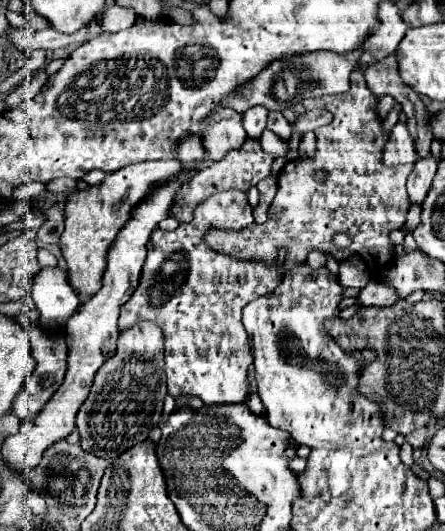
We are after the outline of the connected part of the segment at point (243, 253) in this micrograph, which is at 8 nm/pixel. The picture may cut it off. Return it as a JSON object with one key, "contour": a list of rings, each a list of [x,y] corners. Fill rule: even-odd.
{"contour":[[[356,68],[350,76],[350,92],[324,98],[304,100],[306,110],[328,108],[334,116],[332,122],[316,130],[316,154],[306,160],[288,162],[278,174],[278,192],[268,208],[266,224],[252,224],[242,232],[210,230],[206,242],[232,254],[236,258],[256,258],[272,262],[280,248],[286,250],[286,266],[306,260],[306,254],[314,248],[330,252],[336,260],[350,256],[362,258],[370,270],[380,270],[392,260],[392,244],[388,234],[400,230],[410,206],[406,192],[406,178],[414,164],[386,166],[382,162],[384,146],[390,132],[384,130],[384,120],[378,116],[378,98],[368,88],[362,68]],[[318,170],[326,172],[324,182],[314,182]],[[336,234],[348,234],[352,244],[346,248],[334,246]]]}

